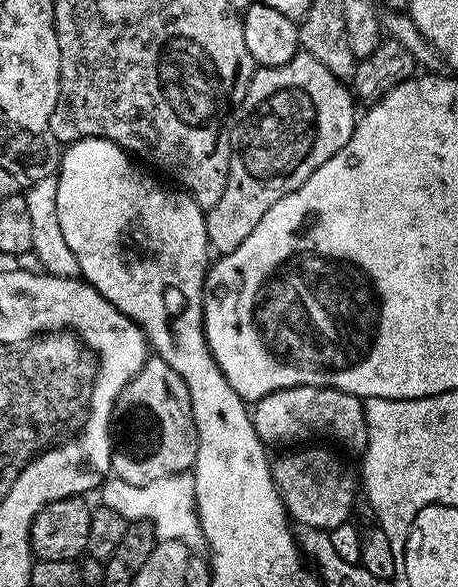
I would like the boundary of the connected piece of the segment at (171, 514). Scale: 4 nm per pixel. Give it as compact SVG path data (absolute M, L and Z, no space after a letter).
M188 471L161 477L145 485L133 485L117 477L106 479L100 489L102 505L117 512L127 521L147 521L160 541L175 539L186 544L188 551L203 554L208 551L207 541L196 512L196 482Z

